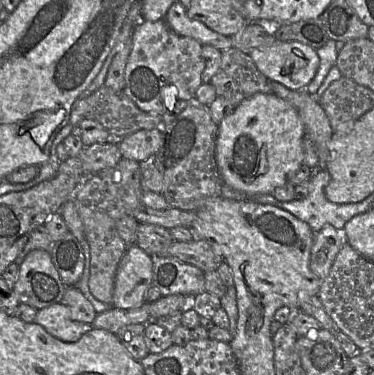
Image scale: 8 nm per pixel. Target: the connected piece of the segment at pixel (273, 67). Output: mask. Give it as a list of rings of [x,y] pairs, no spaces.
[[[269,36],[269,44],[248,53],[257,69],[288,89],[302,91],[319,67],[316,50],[299,41],[279,41]]]

